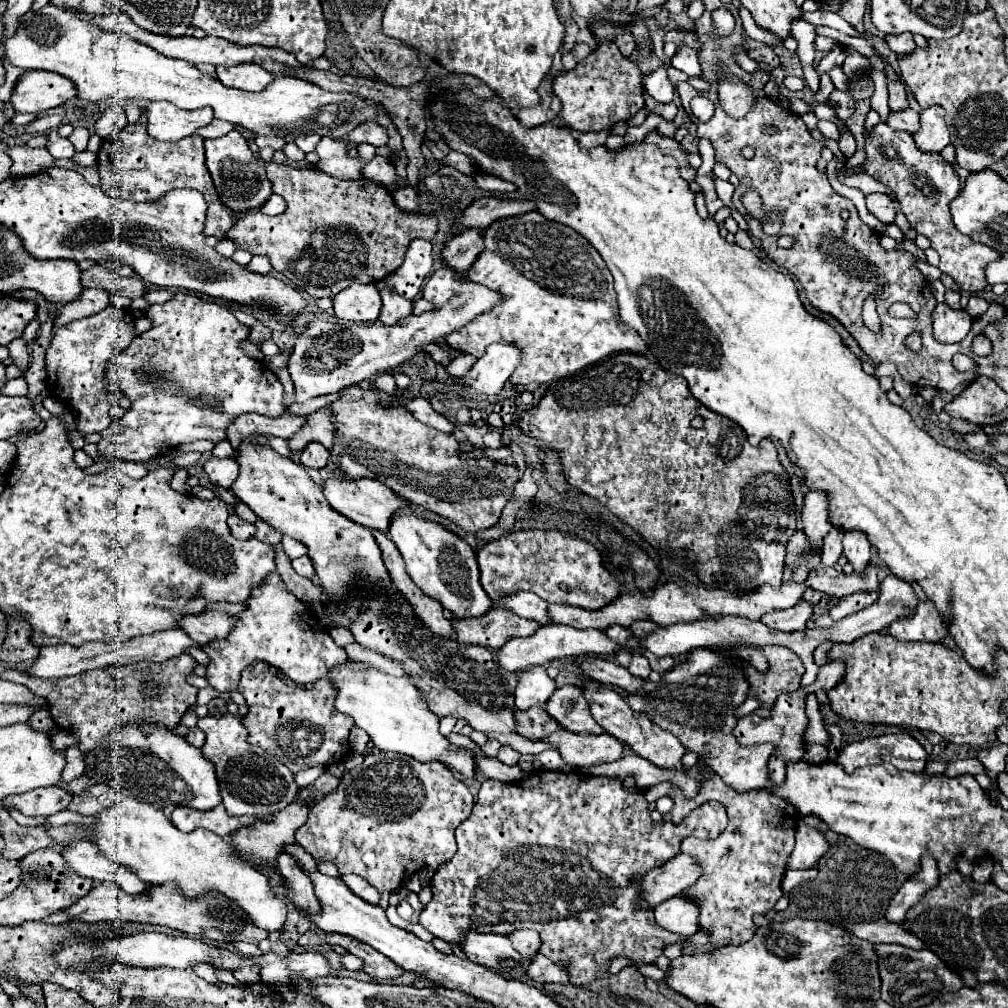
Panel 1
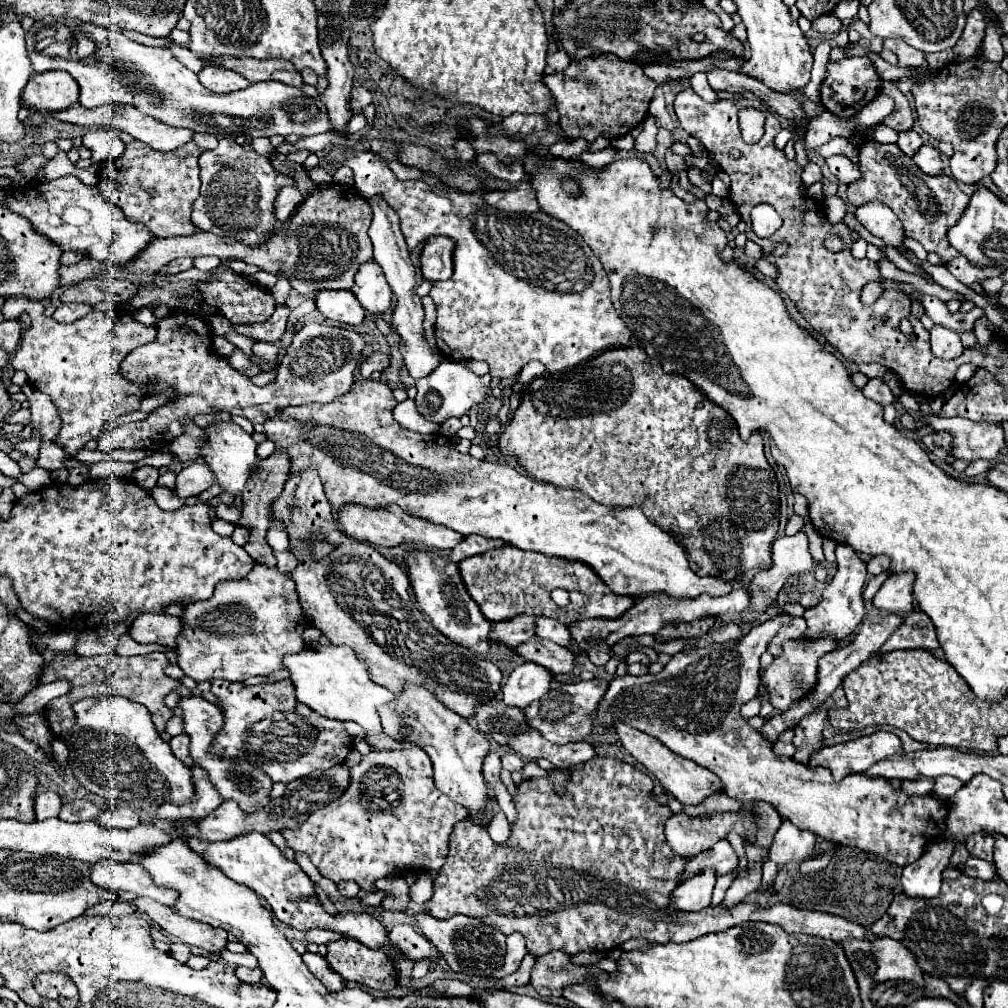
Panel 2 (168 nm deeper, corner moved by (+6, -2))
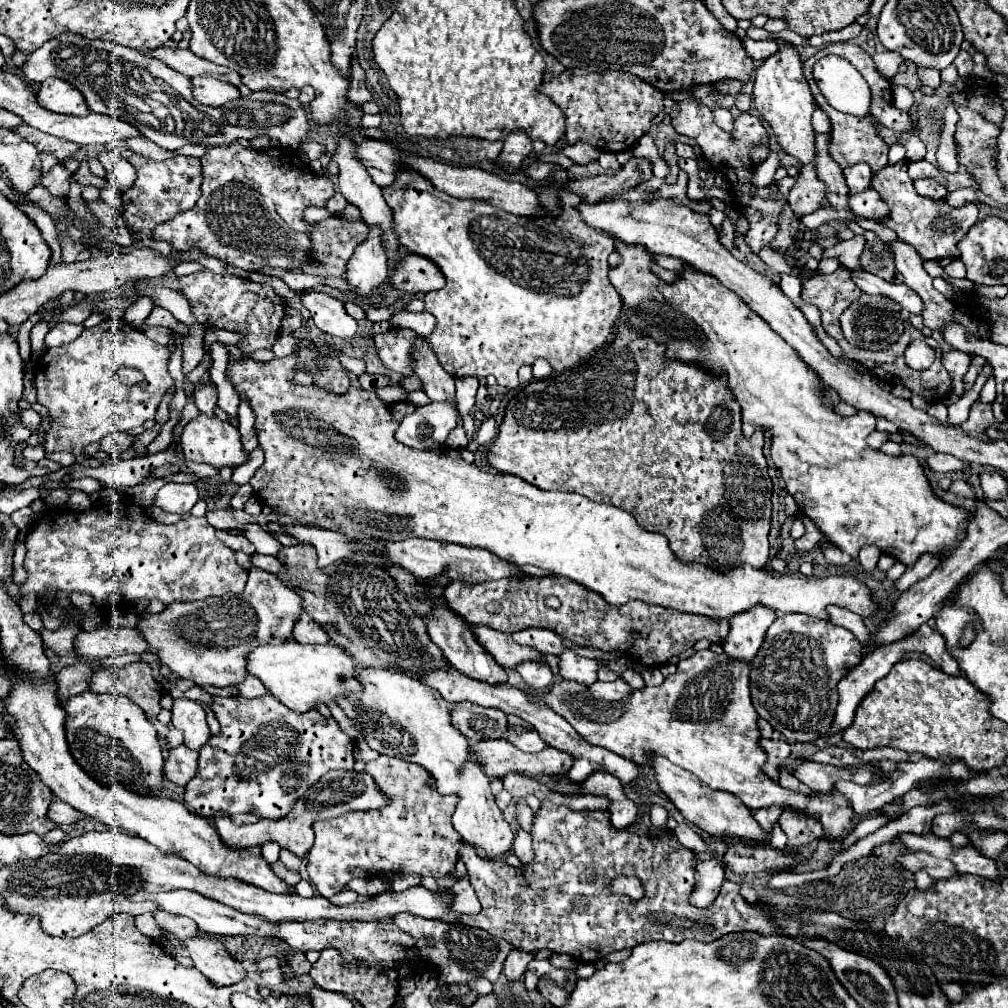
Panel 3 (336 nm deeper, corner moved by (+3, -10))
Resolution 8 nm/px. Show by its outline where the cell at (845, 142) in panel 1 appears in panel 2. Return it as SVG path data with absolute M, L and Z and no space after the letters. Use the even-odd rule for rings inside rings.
M832 155L826 159L832 175L836 175L840 179L840 183L854 183L860 179L860 169L858 165L854 165L846 155Z

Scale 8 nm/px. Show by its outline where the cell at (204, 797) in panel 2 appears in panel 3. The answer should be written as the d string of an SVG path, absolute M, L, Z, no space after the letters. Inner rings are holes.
M239 695L213 697L211 709L221 729L201 747L197 775L185 787L185 805L193 809L195 815L213 817L217 811L225 811L229 815L253 813L263 819L281 819L325 773L333 769L353 769L355 741L341 731L333 717L323 717L315 709L295 713L271 695L255 699L245 699Z

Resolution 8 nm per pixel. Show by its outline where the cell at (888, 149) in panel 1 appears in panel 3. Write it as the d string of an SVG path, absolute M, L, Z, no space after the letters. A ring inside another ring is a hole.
M907 163L887 165L883 171L875 175L875 179L871 181L871 187L879 193L879 197L891 209L891 215L885 219L883 225L891 227L897 233L899 241L915 247L915 251L923 259L939 261L945 257L957 257L959 255L957 243L967 235L967 231L977 223L977 217L979 217L979 209L975 203L967 203L959 209L953 209L943 199L933 201L933 199L917 195L913 181L907 175Z

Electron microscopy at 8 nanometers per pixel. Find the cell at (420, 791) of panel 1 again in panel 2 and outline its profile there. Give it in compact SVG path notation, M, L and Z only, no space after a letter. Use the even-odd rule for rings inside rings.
M420 747L398 751L372 751L352 771L348 791L326 807L314 811L302 827L284 829L282 835L290 849L306 853L318 871L334 883L350 879L364 891L374 891L374 883L388 875L406 875L414 871L438 871L446 863L448 839L458 821L468 819L468 809L452 803L432 779L432 761Z

